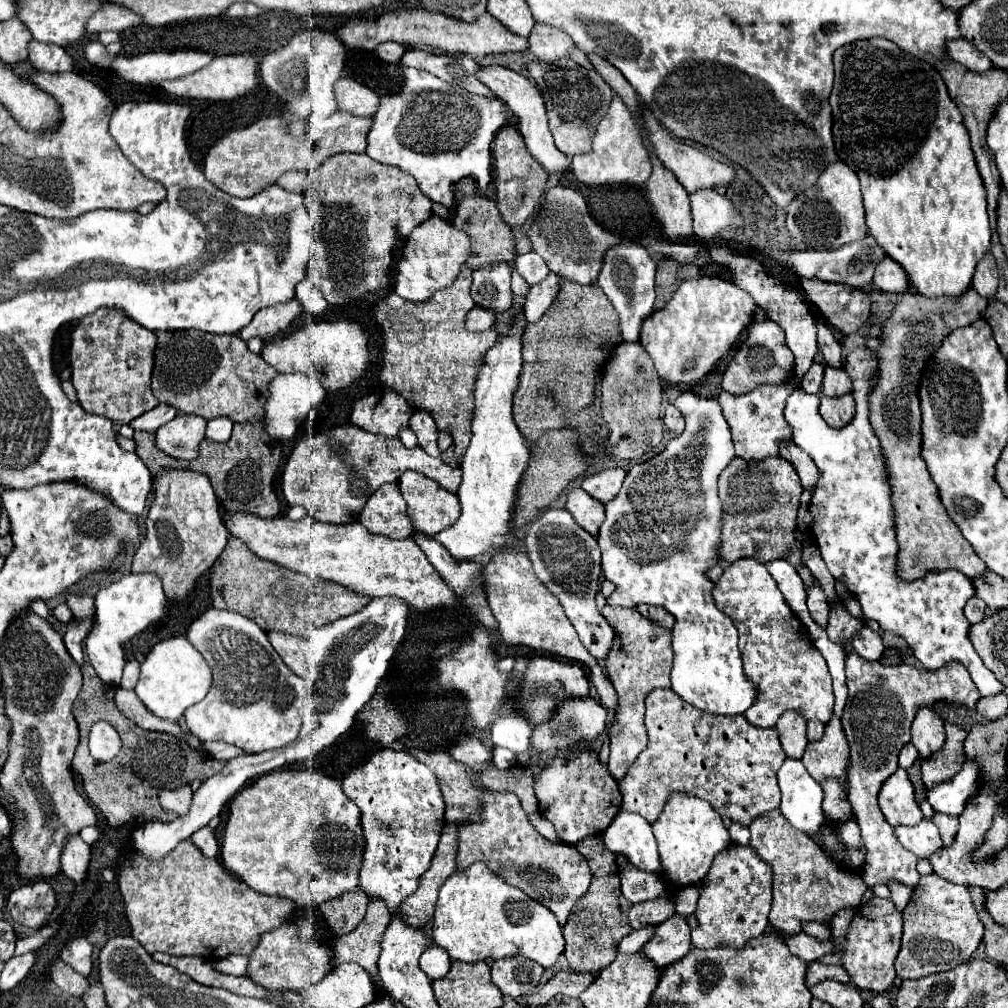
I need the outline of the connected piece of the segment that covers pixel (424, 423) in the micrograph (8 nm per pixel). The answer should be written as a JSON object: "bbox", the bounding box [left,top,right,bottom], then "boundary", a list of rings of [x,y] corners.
{"bbox":[409,410,441,458],"boundary":[[[415,410],[413,416],[409,418],[409,428],[413,430],[413,434],[417,436],[419,446],[435,458],[441,458],[441,450],[437,446],[437,426],[431,418],[429,412],[425,410]]]}

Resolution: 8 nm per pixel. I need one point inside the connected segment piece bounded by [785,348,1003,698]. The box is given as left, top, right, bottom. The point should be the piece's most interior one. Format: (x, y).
(852, 526)

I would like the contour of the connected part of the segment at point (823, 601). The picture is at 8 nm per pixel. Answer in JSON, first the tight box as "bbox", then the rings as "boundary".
{"bbox":[807,584,829,628],"boundary":[[[815,584],[813,588],[807,590],[807,608],[809,608],[811,618],[813,618],[821,628],[827,628],[829,604],[827,604],[827,596],[825,596],[823,590],[819,588],[819,584]]]}

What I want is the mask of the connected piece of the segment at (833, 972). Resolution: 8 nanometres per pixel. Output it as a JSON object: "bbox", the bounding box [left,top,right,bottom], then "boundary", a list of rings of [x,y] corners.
{"bbox":[807,962,849,986],"boundary":[[[819,962],[809,964],[807,984],[813,986],[813,984],[817,984],[821,980],[837,980],[837,982],[847,984],[849,982],[849,976],[843,970],[843,966],[839,966],[839,964],[819,964]]]}

